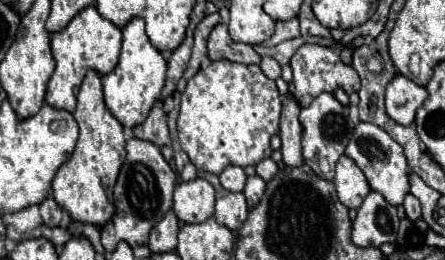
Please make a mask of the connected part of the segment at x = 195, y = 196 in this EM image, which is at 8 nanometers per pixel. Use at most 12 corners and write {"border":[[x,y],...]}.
{"border":[[204,178],[180,182],[174,212],[198,224],[214,214],[216,192]]}

